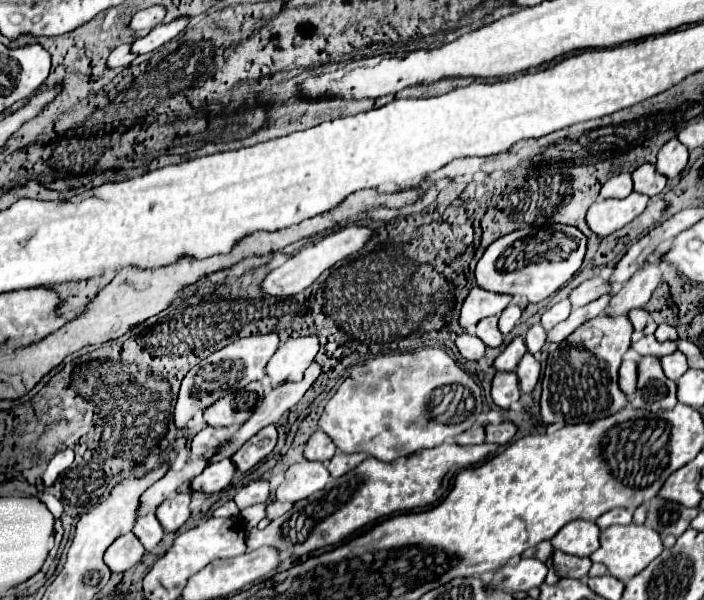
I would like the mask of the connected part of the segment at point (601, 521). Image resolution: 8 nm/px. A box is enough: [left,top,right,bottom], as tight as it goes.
[597,508,633,530]

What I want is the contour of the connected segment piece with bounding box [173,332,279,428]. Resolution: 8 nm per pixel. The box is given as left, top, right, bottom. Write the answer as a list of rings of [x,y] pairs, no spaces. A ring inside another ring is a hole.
[[[273,332],[263,334],[263,336],[249,336],[249,338],[235,340],[233,344],[213,352],[209,358],[201,360],[197,366],[193,366],[181,382],[179,398],[177,398],[175,412],[173,412],[175,426],[185,428],[187,422],[197,412],[205,410],[207,406],[211,406],[225,394],[231,394],[233,390],[243,390],[253,380],[261,380],[265,376],[265,366],[267,366],[269,358],[275,354],[277,346],[279,346],[279,336]]]

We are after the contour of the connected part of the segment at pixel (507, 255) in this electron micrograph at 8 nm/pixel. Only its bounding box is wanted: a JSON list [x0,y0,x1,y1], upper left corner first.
[475,224,587,302]

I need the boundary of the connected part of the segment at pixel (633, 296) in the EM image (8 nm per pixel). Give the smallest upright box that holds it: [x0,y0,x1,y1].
[605,254,661,316]

